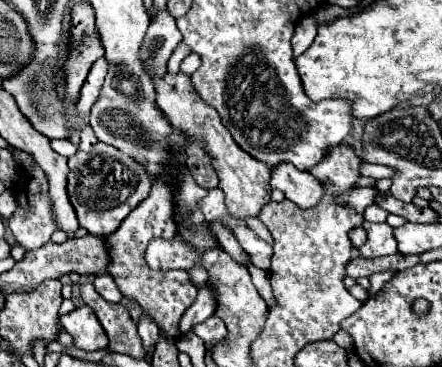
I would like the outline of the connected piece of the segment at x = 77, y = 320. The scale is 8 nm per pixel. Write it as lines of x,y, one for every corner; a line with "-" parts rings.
83,305
61,317
61,327
73,337
75,347
83,351
99,351
107,347
107,337
91,307

